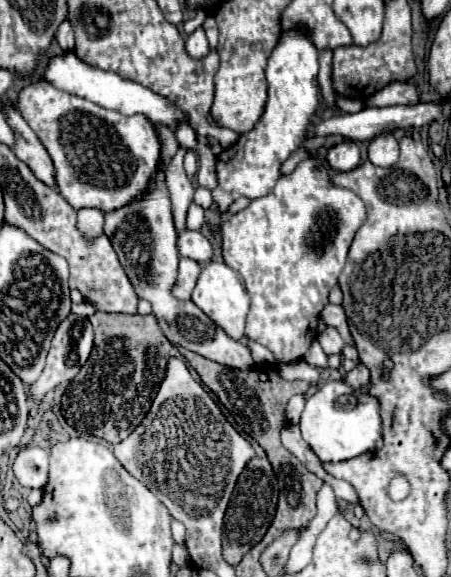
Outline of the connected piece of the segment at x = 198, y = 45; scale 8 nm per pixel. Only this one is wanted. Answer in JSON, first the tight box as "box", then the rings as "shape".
{"box":[185,27,209,59],"shape":[[[197,27],[185,41],[185,47],[187,47],[187,53],[193,57],[193,59],[201,59],[209,53],[209,43],[207,43],[207,37],[205,37],[205,31],[203,27]]]}

